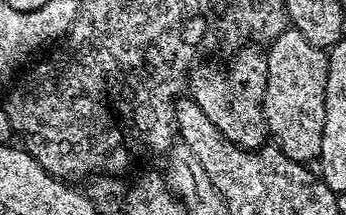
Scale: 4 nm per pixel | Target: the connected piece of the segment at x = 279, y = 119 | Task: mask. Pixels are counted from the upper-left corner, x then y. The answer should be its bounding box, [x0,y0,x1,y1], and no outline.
[263,29,329,164]

